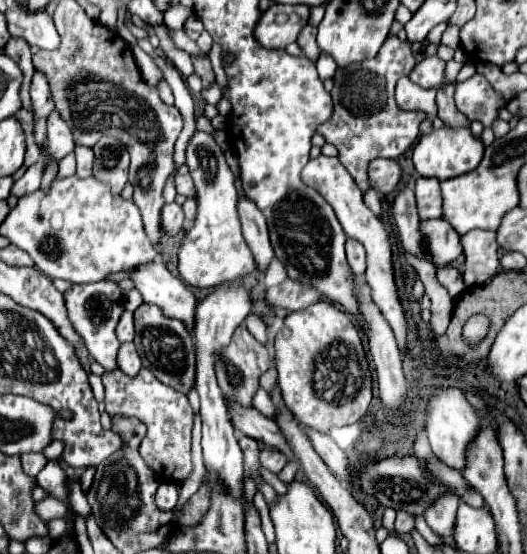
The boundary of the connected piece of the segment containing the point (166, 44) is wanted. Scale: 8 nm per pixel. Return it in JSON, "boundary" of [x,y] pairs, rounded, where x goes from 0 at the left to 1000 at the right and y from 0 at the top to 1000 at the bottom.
{"boundary":[[[292,43],[292,58],[296,58],[300,72],[304,72],[304,90],[307,90],[307,97],[311,97],[323,112],[330,112],[330,119],[342,126],[342,134],[345,134],[349,141],[361,137],[361,134],[368,130],[364,112],[353,105],[353,94],[342,90],[342,87],[330,79],[330,72],[326,72],[323,61],[319,61],[319,51],[315,51],[311,43]]]}

